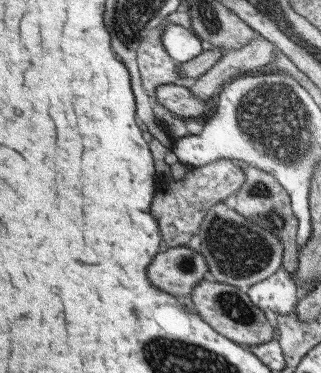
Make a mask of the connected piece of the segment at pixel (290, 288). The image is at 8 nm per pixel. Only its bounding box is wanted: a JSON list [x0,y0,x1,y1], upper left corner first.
[245,267,300,316]

